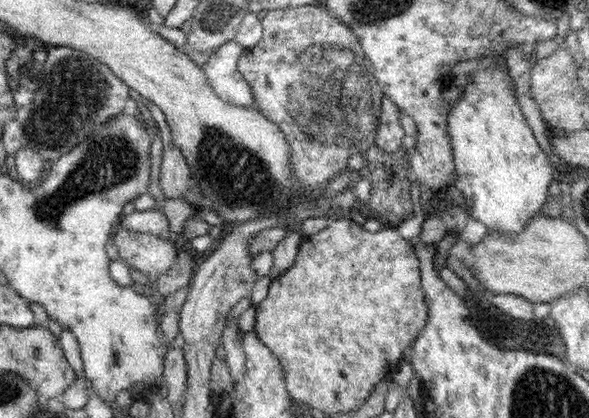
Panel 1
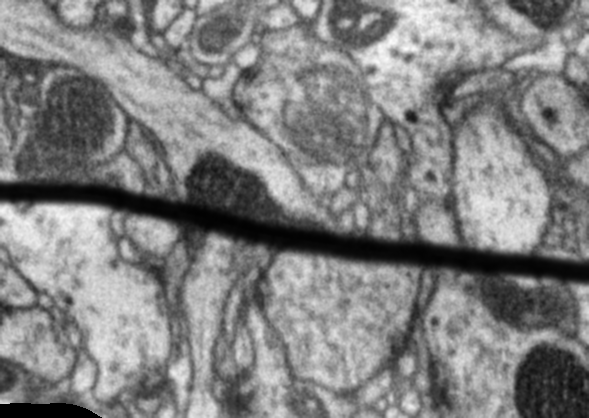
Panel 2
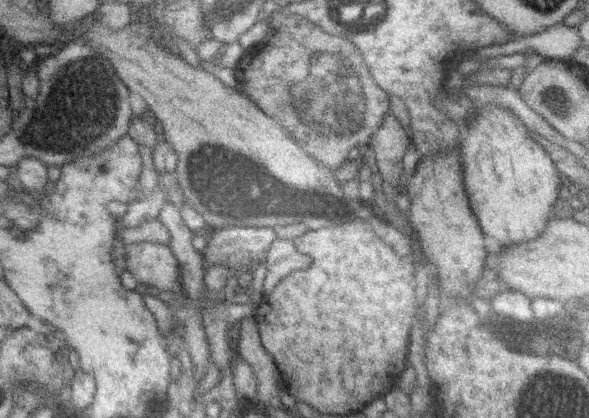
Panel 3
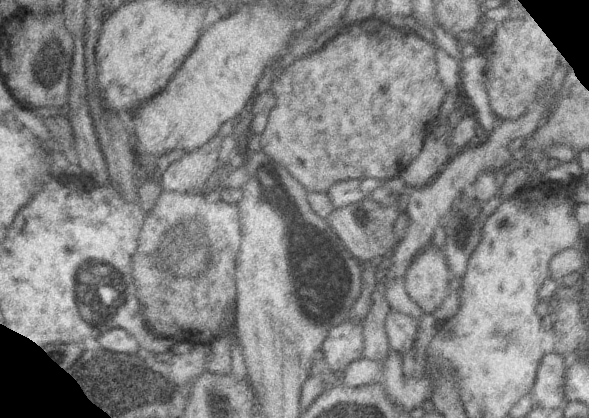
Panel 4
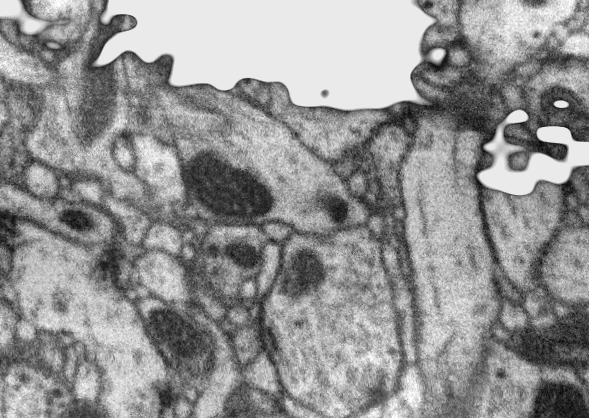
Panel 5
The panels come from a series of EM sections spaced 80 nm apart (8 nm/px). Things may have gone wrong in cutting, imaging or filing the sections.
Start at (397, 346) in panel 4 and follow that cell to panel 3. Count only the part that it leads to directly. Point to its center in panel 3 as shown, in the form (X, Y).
(139, 213)

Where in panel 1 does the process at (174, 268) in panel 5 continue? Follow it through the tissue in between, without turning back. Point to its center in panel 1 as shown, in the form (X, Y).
(154, 257)

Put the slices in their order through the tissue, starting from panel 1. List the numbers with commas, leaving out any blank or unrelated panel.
1, 2, 3, 4, 5

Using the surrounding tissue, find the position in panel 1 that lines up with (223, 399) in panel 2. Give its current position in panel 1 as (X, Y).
(217, 413)

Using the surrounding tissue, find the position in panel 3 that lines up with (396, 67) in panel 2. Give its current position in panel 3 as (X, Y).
(398, 49)

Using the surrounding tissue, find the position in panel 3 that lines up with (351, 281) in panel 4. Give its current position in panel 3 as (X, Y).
(203, 209)

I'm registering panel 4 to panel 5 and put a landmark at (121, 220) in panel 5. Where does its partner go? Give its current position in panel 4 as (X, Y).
(411, 338)

